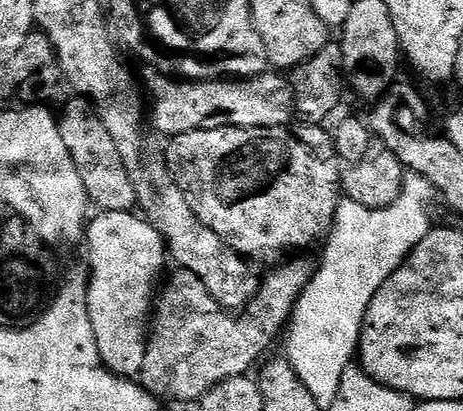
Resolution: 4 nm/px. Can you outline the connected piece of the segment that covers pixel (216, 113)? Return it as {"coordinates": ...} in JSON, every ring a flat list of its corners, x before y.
{"coordinates":[[161,73,146,79,150,90,148,107,154,110,154,127,165,137,217,127,281,127,291,122,292,96,289,82,278,75,263,73,255,79,237,81,183,81]]}

